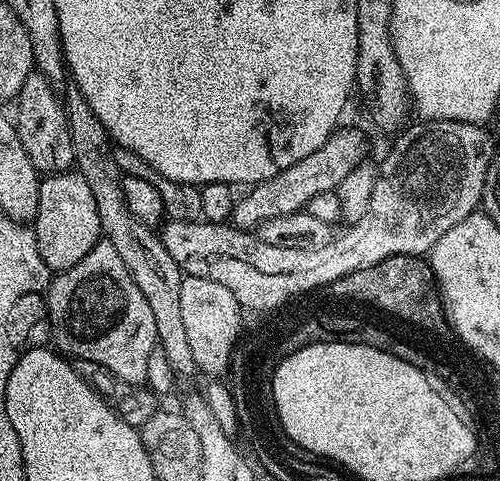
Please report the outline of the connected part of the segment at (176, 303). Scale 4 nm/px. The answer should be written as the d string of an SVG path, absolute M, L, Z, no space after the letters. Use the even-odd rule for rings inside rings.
M69 89L68 98L63 101L64 110L68 114L70 140L74 140L75 169L90 184L90 193L94 195L94 204L98 208L98 220L103 241L114 244L114 252L122 256L134 284L138 284L138 292L146 296L146 304L150 304L150 312L154 312L156 340L158 348L166 352L166 360L170 360L170 368L177 379L197 377L198 363L194 360L194 352L190 340L186 340L186 324L182 312L182 292L184 282L180 265L166 252L159 233L151 226L144 226L134 212L130 212L130 204L126 204L124 191L125 173L120 169L116 159L116 150L106 128L98 116L94 116L94 108L86 104L86 96L78 89Z

